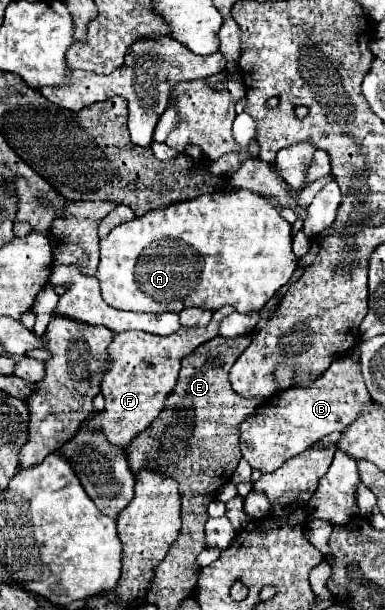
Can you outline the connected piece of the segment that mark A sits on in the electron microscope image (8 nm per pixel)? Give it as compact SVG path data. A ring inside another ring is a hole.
M238 189L206 193L192 201L152 209L142 217L114 227L106 239L100 239L96 279L100 281L104 301L116 309L180 313L186 307L216 311L224 305L232 305L236 311L246 313L262 309L268 299L288 283L296 267L298 257L292 253L290 223L282 219L278 209L262 195Z

